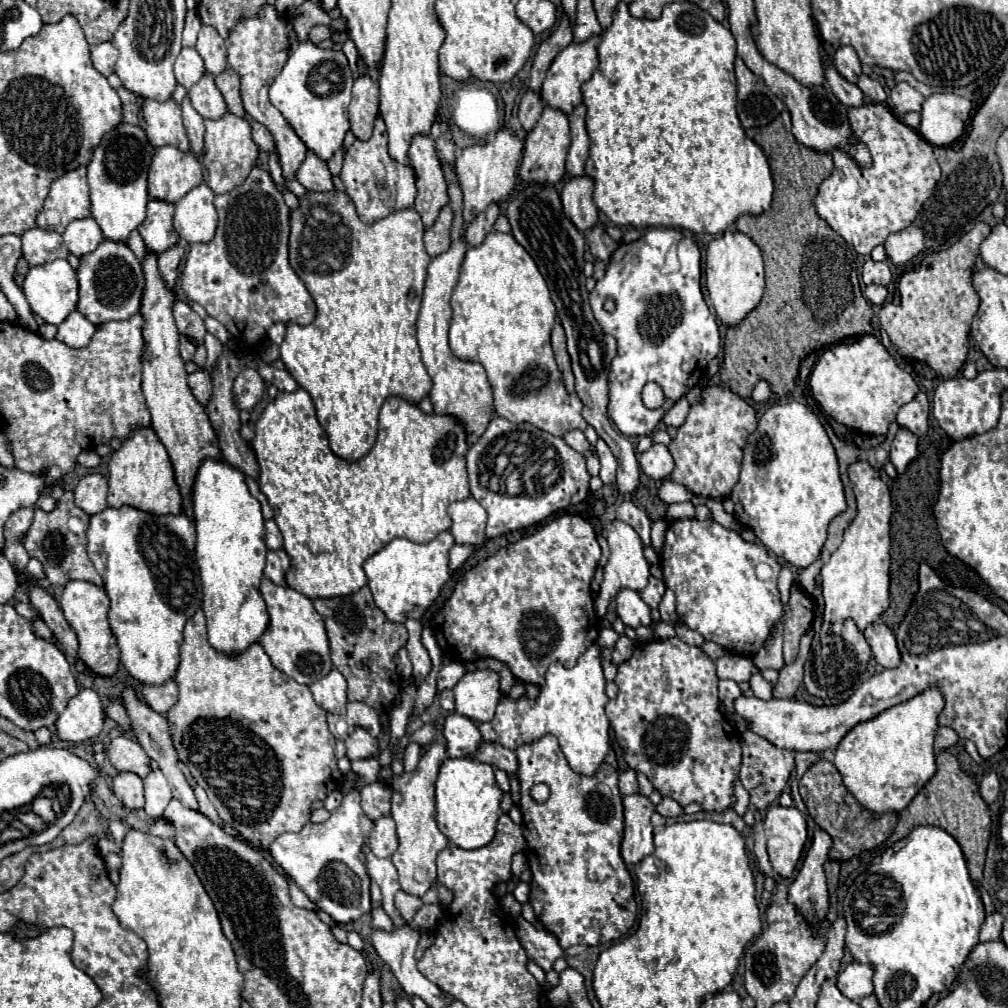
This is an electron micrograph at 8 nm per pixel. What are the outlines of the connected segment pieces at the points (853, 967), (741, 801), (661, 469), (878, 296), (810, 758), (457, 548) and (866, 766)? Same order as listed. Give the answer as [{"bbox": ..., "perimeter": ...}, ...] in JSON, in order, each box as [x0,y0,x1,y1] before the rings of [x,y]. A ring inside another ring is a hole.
[{"bbox":[838,963,872,1001],"perimeter":[[[850,963],[842,973],[838,973],[838,989],[852,1001],[872,995],[872,967],[862,963]]]},{"bbox":[734,777,750,815],"perimeter":[[[738,777],[734,779],[734,799],[736,799],[736,801],[734,801],[736,813],[738,813],[738,815],[744,815],[748,803],[750,803],[750,795],[748,795],[748,791],[742,787],[742,783],[740,783]]]},{"bbox":[638,443,674,481],"perimeter":[[[654,443],[648,451],[640,453],[638,455],[638,463],[640,463],[642,471],[648,477],[656,479],[656,481],[670,477],[670,473],[674,471],[674,459],[672,459],[668,447],[666,445],[658,445],[658,443]]]},{"bbox":[866,285,886,305],"perimeter":[[[866,285],[866,297],[874,303],[874,305],[882,305],[886,301],[886,287],[884,285]]]},{"bbox":[795,752,819,780],"perimeter":[[[797,752],[795,754],[795,771],[796,780],[804,775],[808,769],[817,762],[819,759],[818,754],[814,752]]]},{"bbox":[450,544,474,569],"perimeter":[[[454,544],[452,551],[450,551],[450,569],[458,569],[464,561],[474,552],[474,547],[472,545],[460,545]]]},{"bbox":[834,687,944,815],"perimeter":[[[928,687],[920,695],[898,703],[896,707],[890,707],[888,711],[882,711],[870,721],[858,723],[844,735],[844,739],[838,743],[836,753],[834,753],[834,765],[840,771],[844,785],[848,791],[856,797],[860,805],[864,805],[868,811],[874,811],[876,815],[894,811],[900,813],[912,799],[914,795],[924,787],[924,783],[936,773],[936,763],[934,763],[934,735],[938,731],[938,715],[944,709],[944,697],[938,687]]]}]

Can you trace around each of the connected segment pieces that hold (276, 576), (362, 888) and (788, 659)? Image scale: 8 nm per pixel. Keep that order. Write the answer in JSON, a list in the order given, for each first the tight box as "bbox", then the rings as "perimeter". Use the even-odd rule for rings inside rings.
[{"bbox":[264,549,290,585],"perimeter":[[[284,549],[278,551],[268,551],[266,557],[266,567],[264,567],[264,575],[274,581],[276,585],[286,585],[286,573],[290,569],[290,557]]]},{"bbox":[268,789,374,925],"perimeter":[[[352,789],[340,807],[324,823],[308,823],[298,833],[284,833],[268,847],[272,861],[296,881],[310,901],[326,911],[336,923],[346,925],[370,911],[370,877],[366,869],[364,845],[374,821],[360,807],[360,793]]]},{"bbox":[784,583,814,663],"perimeter":[[[792,583],[786,621],[784,621],[784,663],[794,663],[798,657],[800,637],[810,629],[814,619],[814,601],[810,595],[804,595],[796,583]]]}]

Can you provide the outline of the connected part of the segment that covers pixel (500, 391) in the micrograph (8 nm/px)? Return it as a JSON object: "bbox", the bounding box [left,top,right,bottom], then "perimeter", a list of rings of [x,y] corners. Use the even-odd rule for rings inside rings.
{"bbox":[450,231,588,437],"perimeter":[[[490,231],[482,245],[468,247],[458,285],[452,293],[452,311],[450,349],[458,359],[482,363],[494,391],[494,411],[500,417],[512,423],[532,423],[534,427],[558,437],[562,437],[566,431],[584,431],[588,427],[588,423],[580,415],[582,403],[576,395],[570,395],[566,391],[550,347],[550,331],[556,321],[556,307],[550,299],[548,285],[540,275],[534,259],[528,255],[528,251],[524,251],[524,247],[520,247],[520,243],[516,243],[510,233]],[[532,377],[534,389],[526,389],[526,383],[532,381]]]}

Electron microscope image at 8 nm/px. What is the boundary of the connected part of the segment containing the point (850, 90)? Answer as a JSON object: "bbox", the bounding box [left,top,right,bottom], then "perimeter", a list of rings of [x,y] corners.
{"bbox":[826,67,864,107],"perimeter":[[[834,67],[826,69],[826,83],[832,87],[834,95],[846,107],[860,107],[860,105],[864,105],[864,93],[854,83],[848,83]]]}

